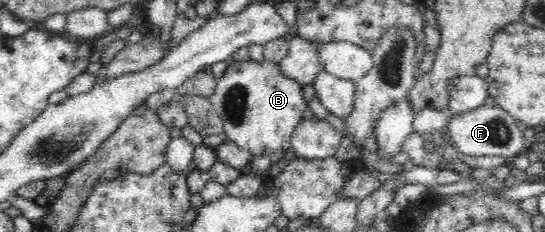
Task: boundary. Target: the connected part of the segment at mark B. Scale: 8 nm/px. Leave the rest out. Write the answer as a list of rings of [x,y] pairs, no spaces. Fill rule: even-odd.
[[[266,58],[261,63],[251,59],[231,60],[217,82],[215,93],[208,98],[223,122],[226,137],[255,157],[267,157],[277,151],[291,153],[291,137],[308,108],[299,82],[283,75],[280,63]]]

